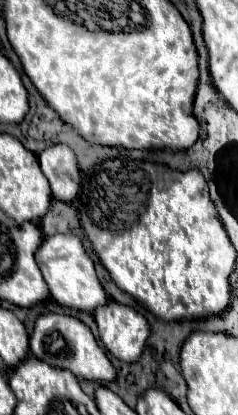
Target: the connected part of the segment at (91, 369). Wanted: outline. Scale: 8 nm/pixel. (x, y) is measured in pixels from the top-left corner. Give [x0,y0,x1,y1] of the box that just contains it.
[30,312,116,382]

